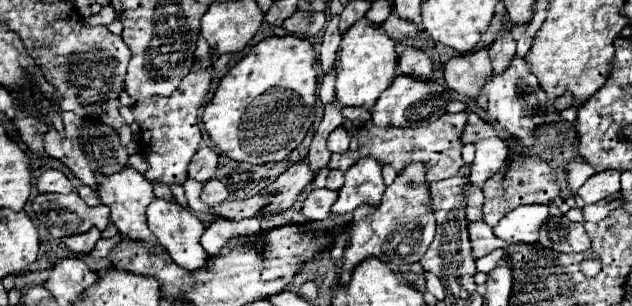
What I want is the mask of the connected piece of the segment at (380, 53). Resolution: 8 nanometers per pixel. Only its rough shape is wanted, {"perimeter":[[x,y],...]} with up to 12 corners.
{"perimeter":[[354,23],[340,43],[336,97],[372,109],[396,77],[396,41]]}

